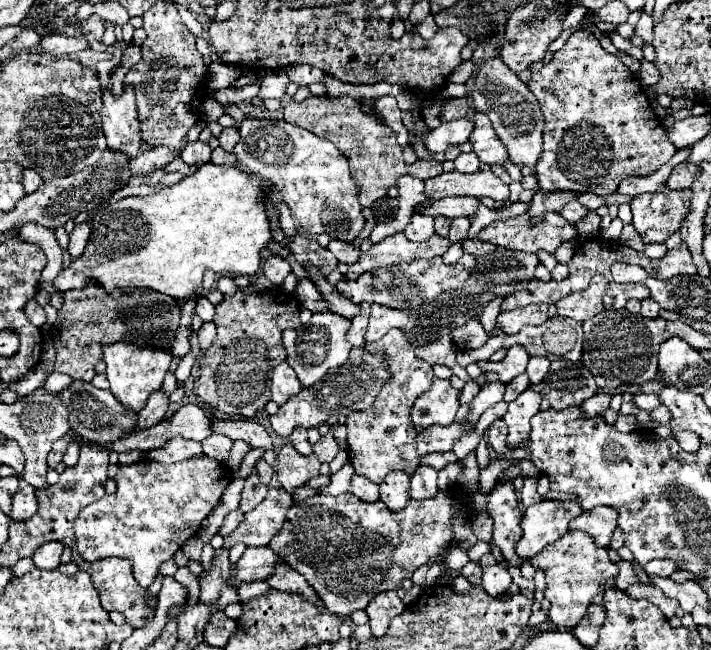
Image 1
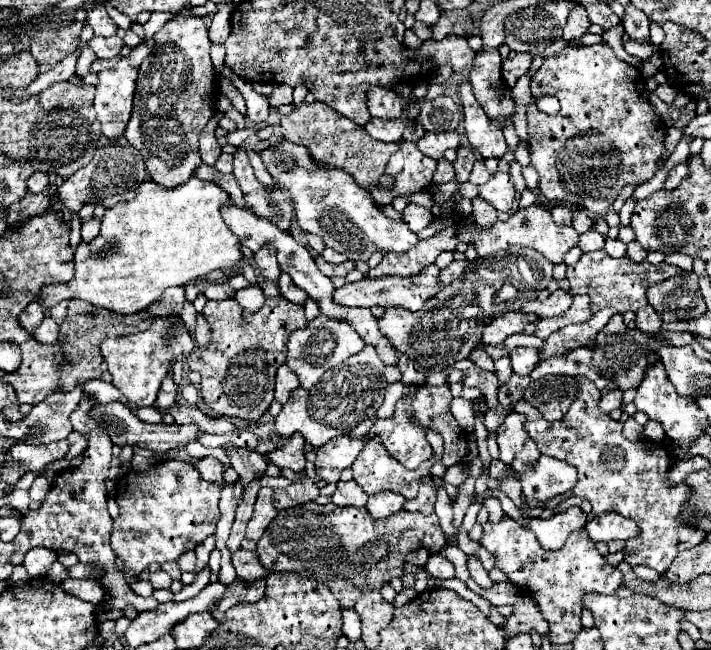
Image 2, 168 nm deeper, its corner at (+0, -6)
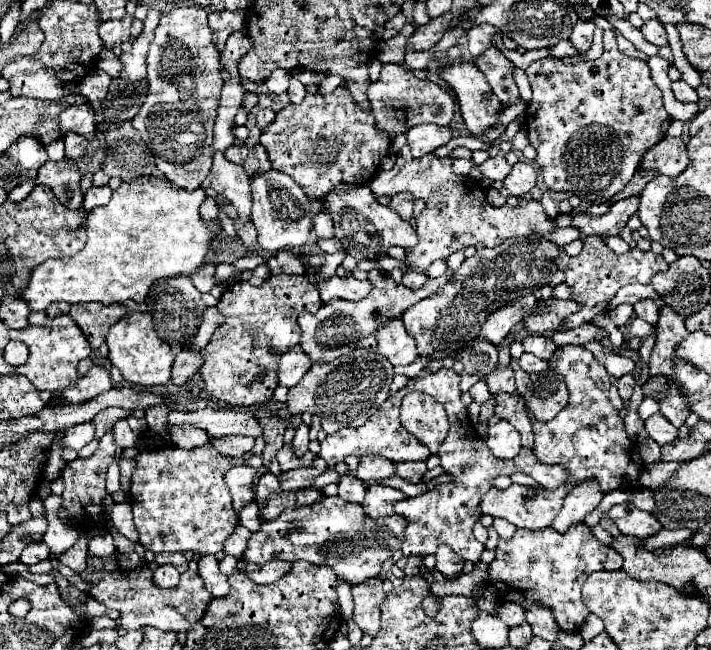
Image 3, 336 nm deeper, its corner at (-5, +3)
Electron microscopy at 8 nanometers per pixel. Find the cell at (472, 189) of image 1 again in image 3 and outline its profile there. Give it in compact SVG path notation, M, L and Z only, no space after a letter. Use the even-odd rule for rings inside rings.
M517 162L511 174L503 180L503 186L509 190L509 194L517 198L525 196L535 184L537 184L537 172L529 162Z

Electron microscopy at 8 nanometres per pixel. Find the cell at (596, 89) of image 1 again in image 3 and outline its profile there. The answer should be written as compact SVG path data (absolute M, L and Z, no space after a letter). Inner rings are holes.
M605 30L603 44L605 50L597 60L569 64L561 58L547 56L535 60L527 68L533 100L525 110L525 122L529 142L537 150L537 164L543 180L549 190L571 192L591 204L609 204L611 198L621 192L639 170L645 150L661 142L669 126L669 114L663 108L661 90L653 84L647 62L619 52L613 30Z

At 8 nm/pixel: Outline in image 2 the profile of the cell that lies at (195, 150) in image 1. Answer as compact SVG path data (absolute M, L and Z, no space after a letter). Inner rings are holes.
M216 111L212 115L212 119L206 123L204 131L200 133L200 155L202 155L202 161L206 165L214 165L216 159L222 155L222 147L220 147L218 137L216 137L216 129L218 129L218 123L222 117L224 117L224 113Z

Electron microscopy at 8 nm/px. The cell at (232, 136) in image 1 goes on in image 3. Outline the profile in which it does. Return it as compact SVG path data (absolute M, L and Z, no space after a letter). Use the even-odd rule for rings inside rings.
M269 170L263 174L251 176L251 192L253 192L253 212L251 220L259 232L259 246L269 254L277 254L277 250L287 250L301 246L309 240L311 232L311 208L307 194L289 178L285 172Z

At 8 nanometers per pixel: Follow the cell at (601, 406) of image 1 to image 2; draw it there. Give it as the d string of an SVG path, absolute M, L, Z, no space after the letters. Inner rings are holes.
M610 389L600 401L600 409L604 409L606 413L610 413L612 409L618 409L620 405L622 405L622 391L620 389Z

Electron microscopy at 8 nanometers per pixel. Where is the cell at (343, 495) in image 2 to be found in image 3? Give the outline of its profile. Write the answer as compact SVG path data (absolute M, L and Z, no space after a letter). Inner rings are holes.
M347 472L339 482L339 496L347 502L363 502L365 498L365 484L351 472Z

